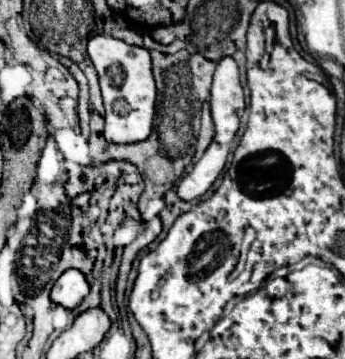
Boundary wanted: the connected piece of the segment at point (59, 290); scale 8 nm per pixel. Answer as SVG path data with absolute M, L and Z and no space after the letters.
M68 269L54 283L50 299L56 305L62 305L66 309L74 309L82 303L82 299L88 295L88 291L90 291L90 285L88 285L86 277L78 269Z

